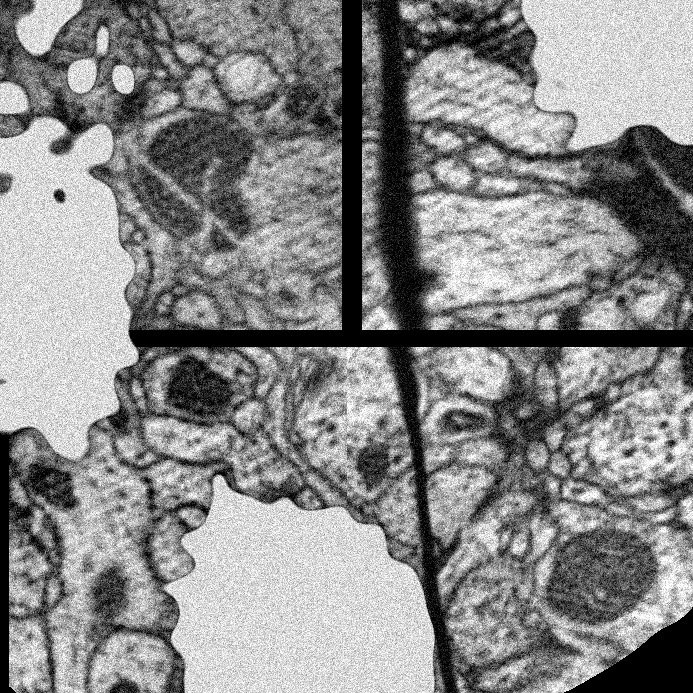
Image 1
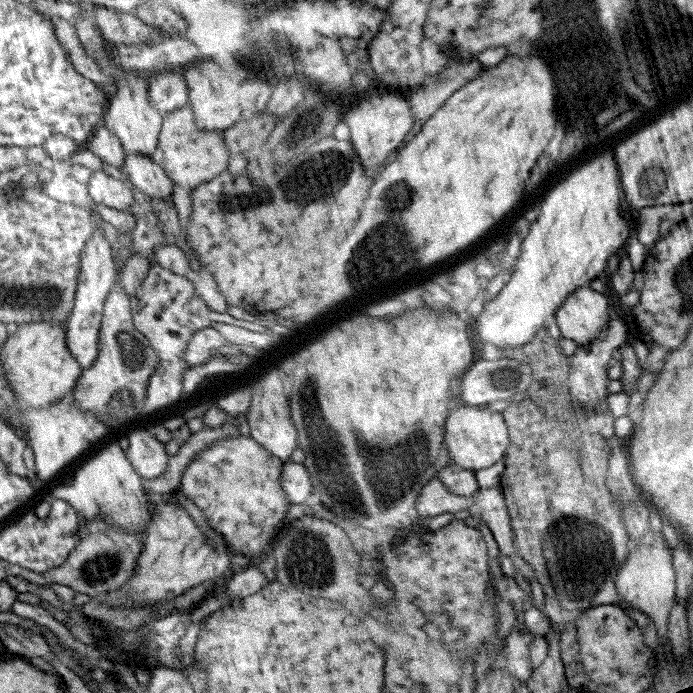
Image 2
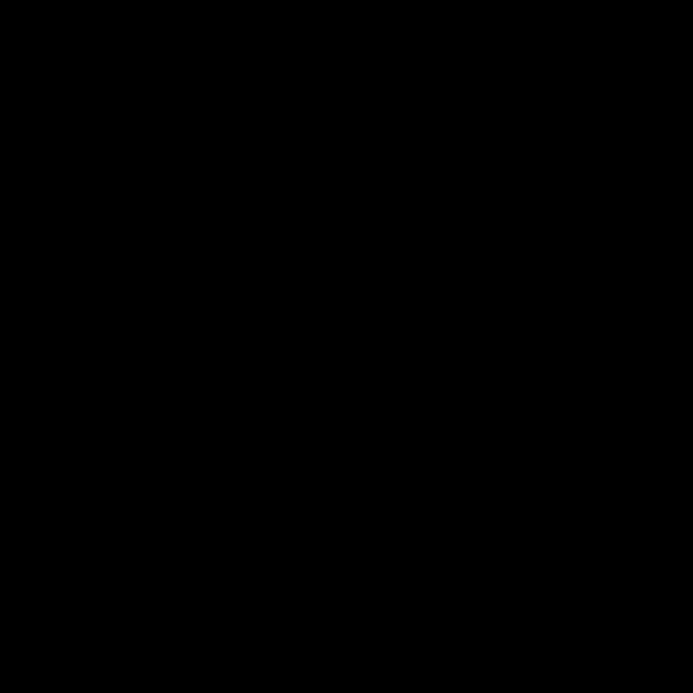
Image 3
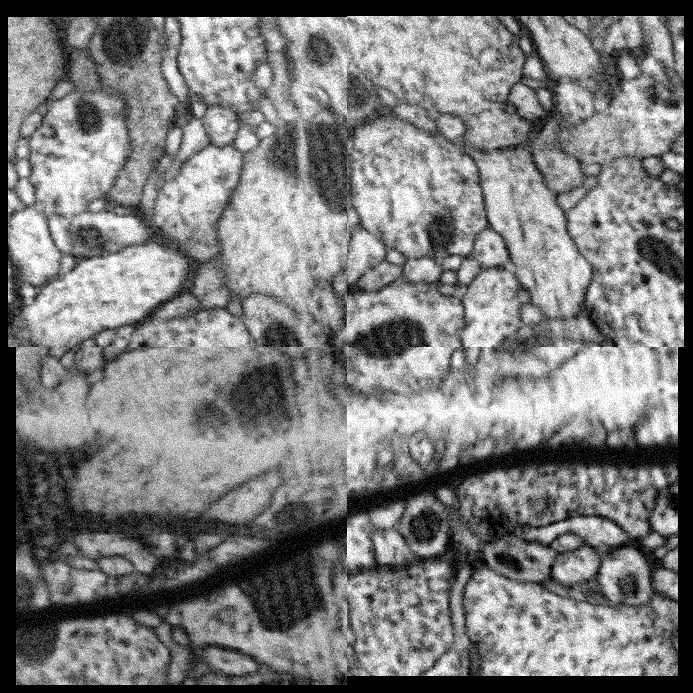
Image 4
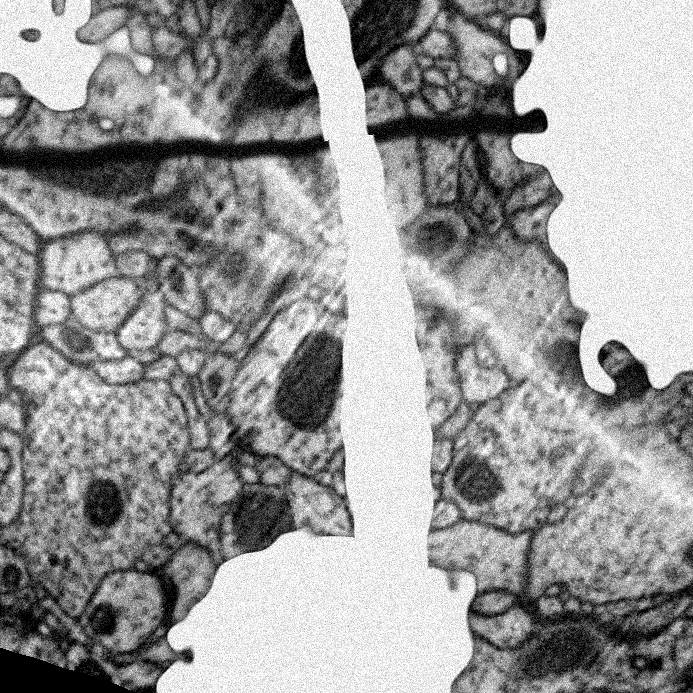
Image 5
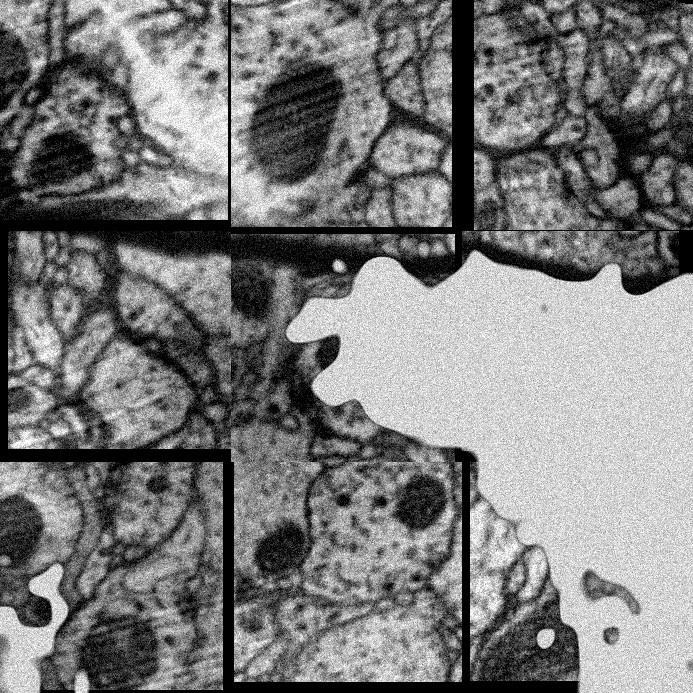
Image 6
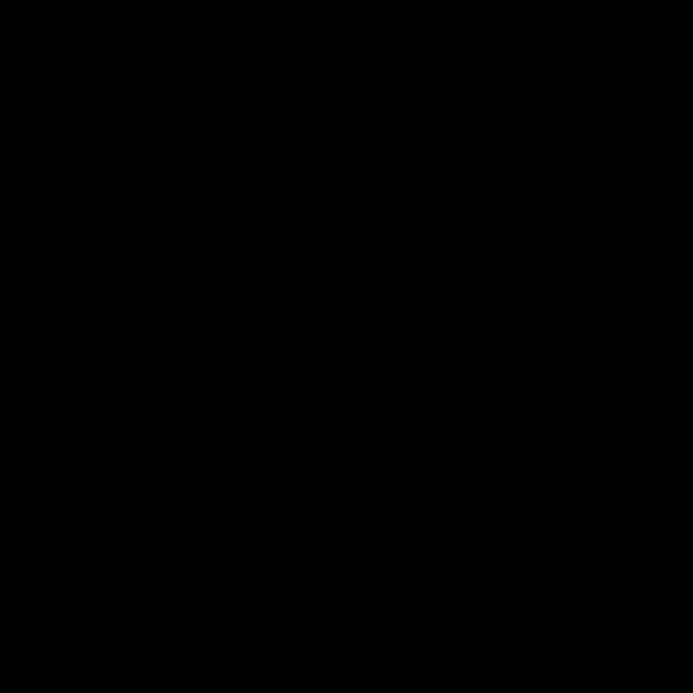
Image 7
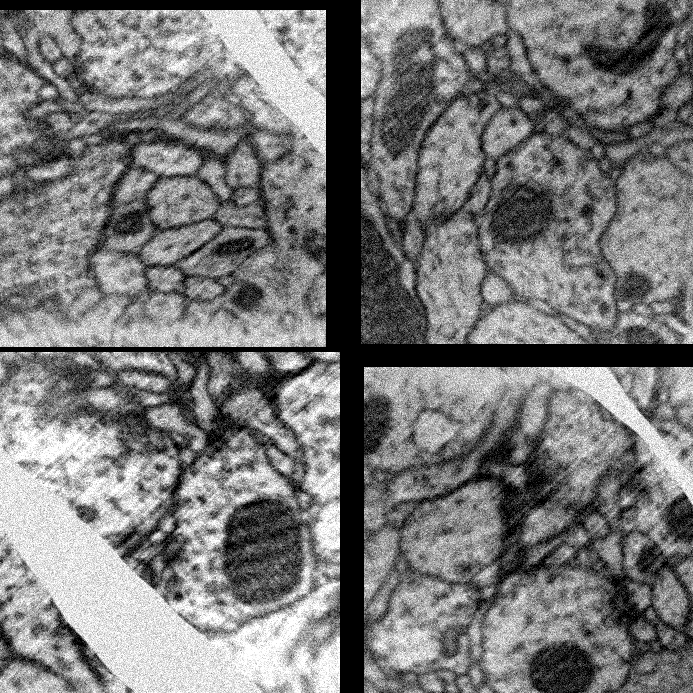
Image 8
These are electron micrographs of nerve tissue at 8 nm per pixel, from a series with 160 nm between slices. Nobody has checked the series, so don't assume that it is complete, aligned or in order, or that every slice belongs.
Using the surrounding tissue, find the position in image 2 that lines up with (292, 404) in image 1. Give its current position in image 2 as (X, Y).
(247, 319)

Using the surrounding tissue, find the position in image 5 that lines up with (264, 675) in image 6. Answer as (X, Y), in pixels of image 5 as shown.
(673, 429)

